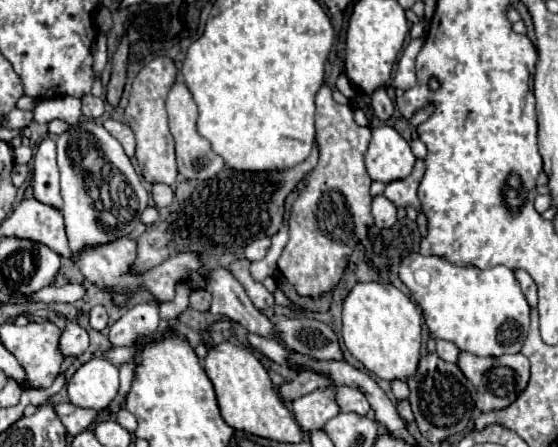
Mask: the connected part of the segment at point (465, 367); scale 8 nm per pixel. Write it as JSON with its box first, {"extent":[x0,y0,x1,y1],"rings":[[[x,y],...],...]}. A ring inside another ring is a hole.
{"extent":[459,352,529,412],"rings":[[[461,352],[459,356],[459,368],[463,374],[473,382],[477,390],[477,408],[481,412],[491,412],[491,410],[503,410],[511,406],[521,392],[529,384],[529,360],[523,354],[513,354],[513,356],[499,356],[499,358],[479,358],[469,352]]]}

